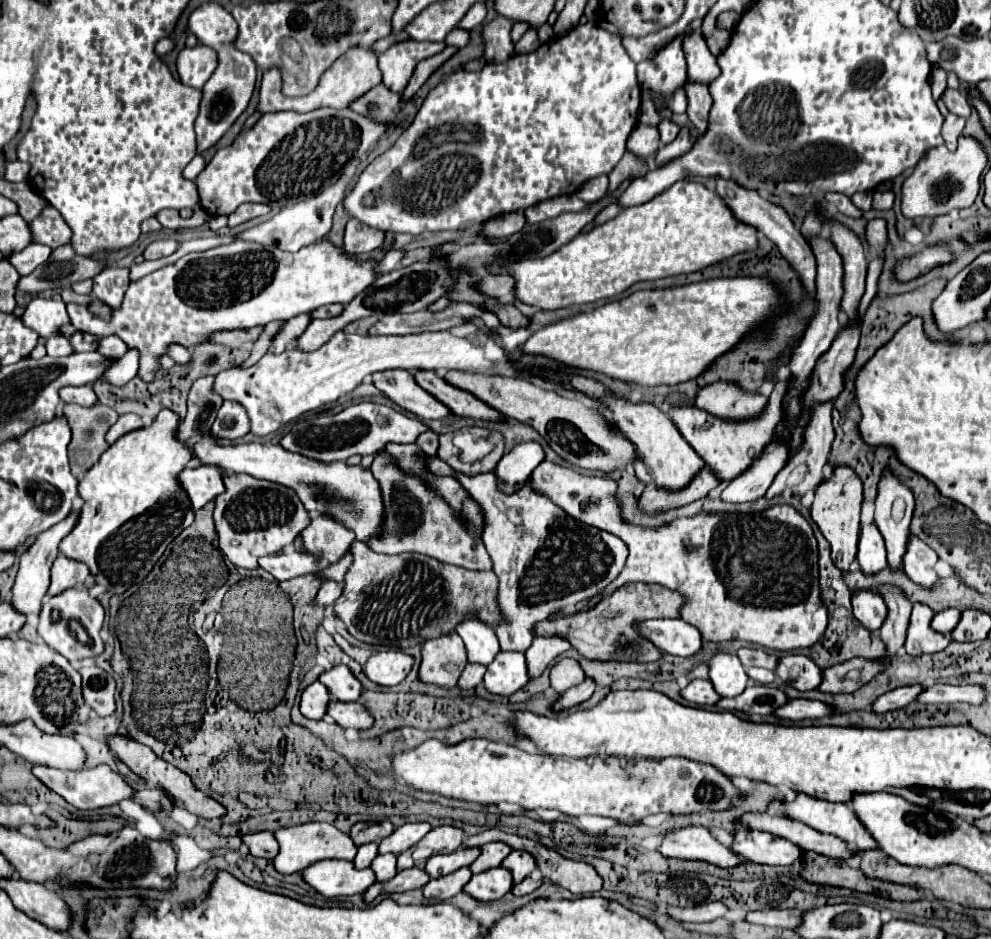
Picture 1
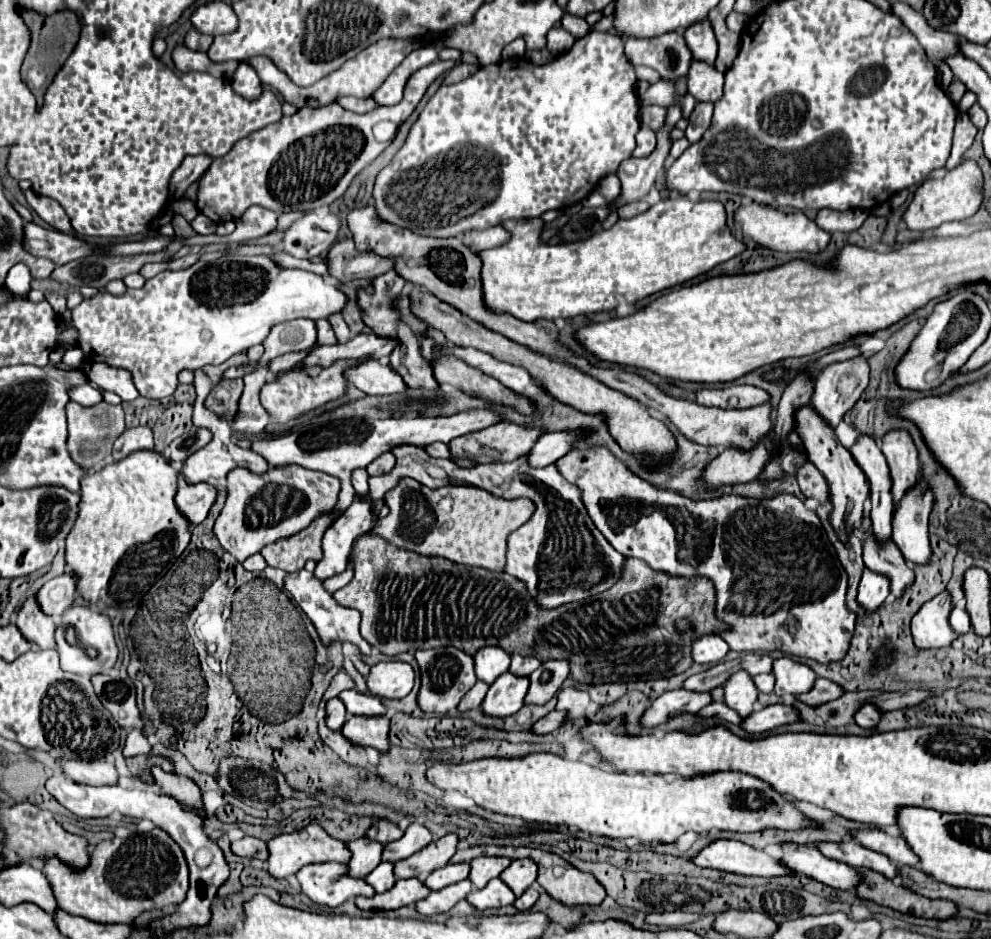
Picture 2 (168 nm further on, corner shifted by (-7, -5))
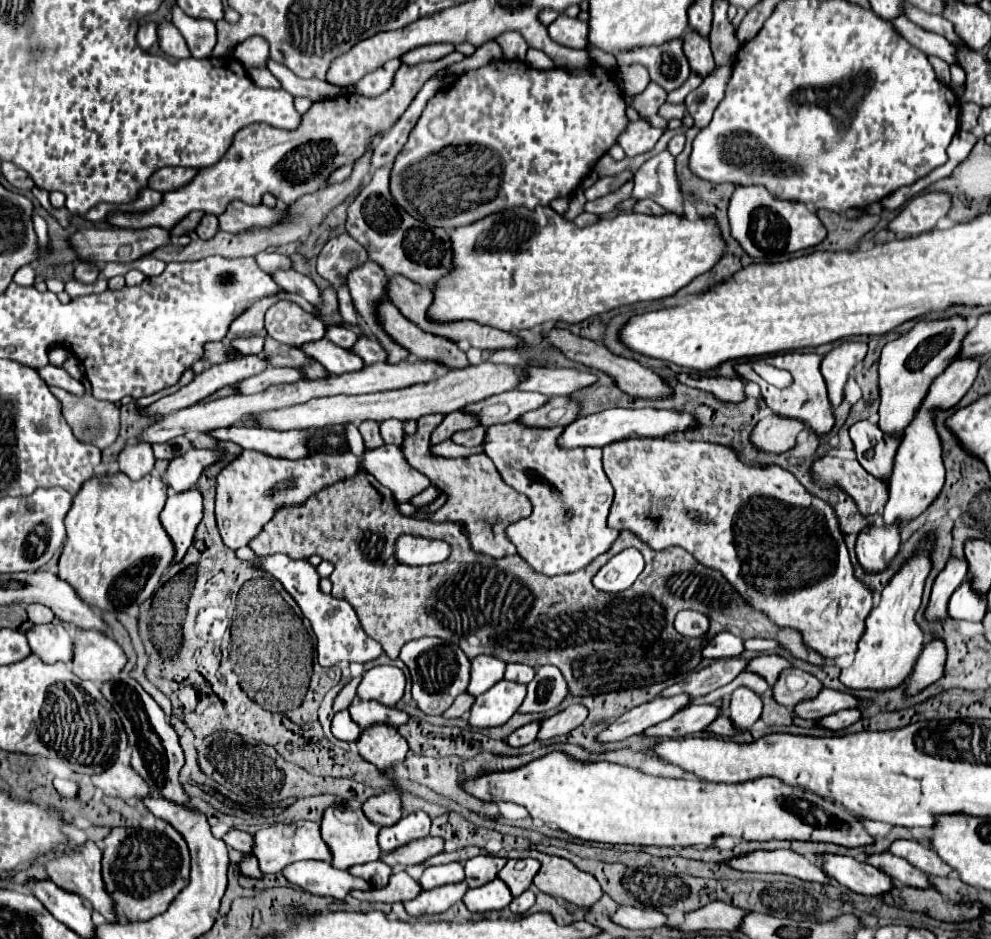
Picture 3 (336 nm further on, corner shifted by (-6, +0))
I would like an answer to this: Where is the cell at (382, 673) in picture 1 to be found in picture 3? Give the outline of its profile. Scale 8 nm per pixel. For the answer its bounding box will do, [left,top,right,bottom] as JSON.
[357,667,405,707]

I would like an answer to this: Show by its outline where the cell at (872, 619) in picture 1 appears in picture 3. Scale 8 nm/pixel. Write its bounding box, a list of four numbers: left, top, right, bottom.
[857,523,901,571]

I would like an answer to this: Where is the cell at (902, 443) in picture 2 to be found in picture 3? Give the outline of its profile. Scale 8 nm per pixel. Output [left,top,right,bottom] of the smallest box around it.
[879,317,967,433]

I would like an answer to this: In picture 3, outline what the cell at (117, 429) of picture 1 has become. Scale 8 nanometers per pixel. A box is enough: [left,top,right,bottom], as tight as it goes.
[117,443,155,481]

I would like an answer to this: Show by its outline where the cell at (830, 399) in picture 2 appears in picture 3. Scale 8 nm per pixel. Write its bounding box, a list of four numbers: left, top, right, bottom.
[821,341,867,407]

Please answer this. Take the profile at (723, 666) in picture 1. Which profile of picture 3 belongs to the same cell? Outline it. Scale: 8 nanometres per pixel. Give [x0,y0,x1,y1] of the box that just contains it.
[729,687,763,731]

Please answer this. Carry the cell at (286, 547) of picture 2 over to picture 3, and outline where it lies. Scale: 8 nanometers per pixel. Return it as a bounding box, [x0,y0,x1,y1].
[249,471,825,697]

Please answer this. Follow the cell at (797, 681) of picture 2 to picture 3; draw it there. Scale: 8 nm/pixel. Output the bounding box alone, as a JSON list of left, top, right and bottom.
[745,655,789,687]

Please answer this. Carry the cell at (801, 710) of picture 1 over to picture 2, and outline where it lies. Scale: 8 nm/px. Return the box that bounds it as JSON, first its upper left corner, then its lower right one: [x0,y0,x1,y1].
[742,704,798,734]

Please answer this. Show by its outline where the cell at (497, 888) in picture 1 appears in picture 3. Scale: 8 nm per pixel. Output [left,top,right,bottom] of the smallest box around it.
[463,879,513,913]

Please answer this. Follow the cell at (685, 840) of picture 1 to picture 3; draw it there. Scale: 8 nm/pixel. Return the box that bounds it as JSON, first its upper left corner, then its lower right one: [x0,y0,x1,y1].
[727,849,831,883]

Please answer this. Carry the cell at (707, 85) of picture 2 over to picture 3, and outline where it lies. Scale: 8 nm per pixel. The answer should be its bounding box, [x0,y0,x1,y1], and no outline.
[683,31,715,77]

